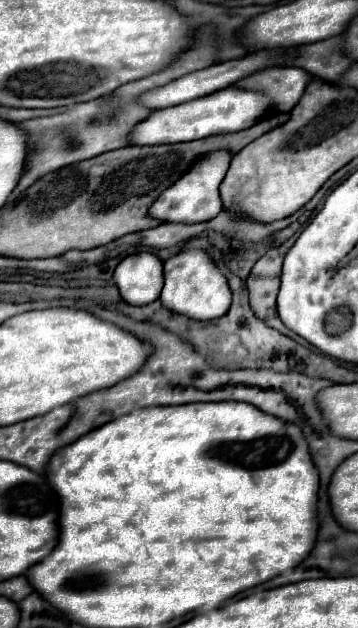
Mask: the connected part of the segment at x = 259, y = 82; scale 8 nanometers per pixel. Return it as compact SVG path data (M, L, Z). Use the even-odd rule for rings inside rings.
M280 66L280 68L268 68L262 72L256 72L244 80L240 80L236 86L246 90L262 90L272 98L272 106L276 106L274 112L290 112L294 104L300 100L306 82L310 74L296 66Z

